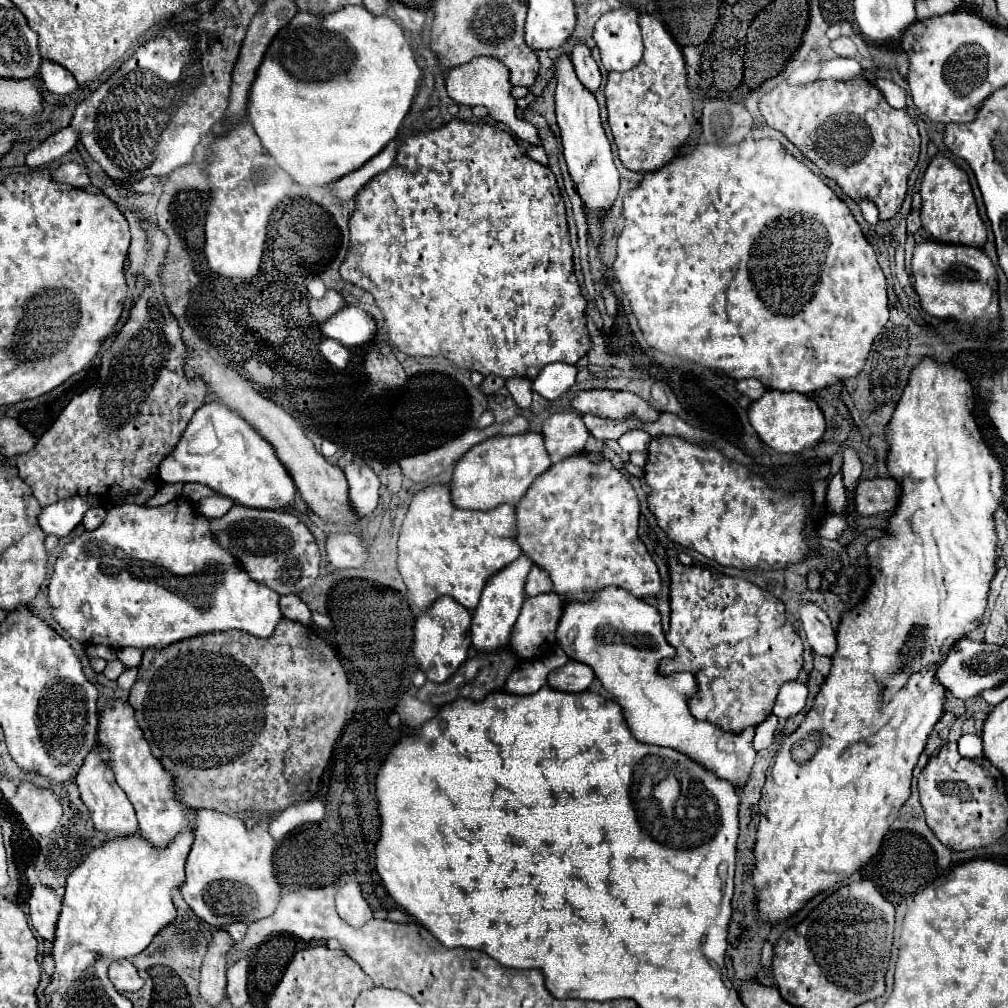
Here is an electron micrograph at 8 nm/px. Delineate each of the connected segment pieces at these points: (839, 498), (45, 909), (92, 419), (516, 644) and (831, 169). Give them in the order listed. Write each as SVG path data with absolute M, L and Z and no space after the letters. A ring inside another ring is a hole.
M840 468L839 472L834 475L828 484L826 506L827 511L830 513L841 514L846 507L846 496L842 478L843 472Z
M37 884L31 890L29 898L29 916L33 928L39 932L39 936L47 942L53 942L55 938L55 924L61 912L61 898L55 894L53 888Z
M133 212L125 214L131 226L131 272L147 278L147 286L139 300L133 304L129 318L113 340L111 348L107 348L101 356L101 372L99 382L93 384L81 396L75 396L53 426L39 438L37 446L13 458L15 466L19 466L19 476L25 484L31 486L33 496L41 506L55 504L57 500L67 500L73 496L99 496L99 498L119 498L127 496L127 502L145 504L157 488L161 486L159 464L161 460L175 448L181 434L185 432L193 412L205 404L205 384L197 380L189 380L183 374L185 352L187 346L181 340L181 328L173 314L167 308L165 296L161 292L159 274L163 268L163 258L167 250L167 236L159 228L143 230L139 226L139 218Z
M539 594L527 598L513 630L511 650L519 658L537 658L555 644L555 628L563 614L563 602L557 594Z
M817 62L801 64L787 78L789 84L782 80L759 100L759 112L849 198L855 202L869 198L879 208L879 218L891 220L905 200L907 180L919 158L917 124L905 110L891 108L879 88L865 76L845 82L817 80L819 70Z

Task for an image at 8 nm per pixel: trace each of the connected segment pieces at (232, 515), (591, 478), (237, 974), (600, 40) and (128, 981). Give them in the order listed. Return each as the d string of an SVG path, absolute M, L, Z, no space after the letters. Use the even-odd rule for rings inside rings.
M235 504L223 518L211 520L211 530L217 540L233 552L247 574L269 586L279 594L299 594L305 590L307 580L319 578L319 546L309 528L293 514L281 510L257 510Z
M583 454L569 456L543 472L517 504L517 542L539 568L547 570L555 592L565 598L587 598L603 586L621 586L637 598L655 596L661 590L661 578L645 544L637 536L639 500L627 476L611 462L591 464Z
M237 960L233 966L227 970L227 998L233 1006L243 1006L249 996L247 996L247 960Z
M623 6L603 14L597 20L593 40L607 70L623 72L635 68L641 62L641 56L645 54L645 42L641 40L637 18L639 12L635 8Z
M117 960L109 966L109 980L117 988L117 992L137 992L141 990L141 978L137 974L137 968L129 960Z

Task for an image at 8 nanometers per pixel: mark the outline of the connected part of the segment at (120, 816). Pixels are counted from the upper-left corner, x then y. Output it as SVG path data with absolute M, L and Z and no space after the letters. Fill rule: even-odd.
M97 744L89 752L89 756L85 758L85 764L79 768L75 780L77 780L77 786L81 790L81 800L89 808L97 830L107 832L109 836L127 836L127 834L135 834L139 830L135 810L133 810L131 802L127 800L125 792L115 782L115 774L109 766L109 752L103 746Z

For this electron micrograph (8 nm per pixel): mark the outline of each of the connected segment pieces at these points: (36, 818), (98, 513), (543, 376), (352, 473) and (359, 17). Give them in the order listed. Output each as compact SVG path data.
M21 782L15 798L11 800L15 812L23 818L33 836L51 834L63 814L59 796L49 788L39 788L31 782Z
M101 506L91 508L91 510L85 514L85 518L83 518L85 530L95 530L95 528L99 528L105 516L107 516L107 510L105 510L105 508L101 508Z
M549 364L541 370L541 374L533 380L533 390L543 396L545 400L559 400L561 396L565 396L577 380L577 368L569 366L569 364Z
M351 462L345 468L345 476L349 482L349 502L353 512L359 518L367 518L369 514L373 514L373 510L377 508L379 502L379 478L377 474L365 466L365 464L357 464Z
M345 6L341 10L327 12L327 14L297 12L295 18L285 28L281 28L279 34L273 38L273 42L269 44L269 48L265 52L265 60L257 68L257 76L249 88L247 120L251 122L251 126L255 130L255 134L259 136L263 148L275 158L277 166L293 178L293 182L297 182L299 186L305 186L305 188L327 186L327 184L333 184L333 180L339 180L341 176L347 176L349 172L361 168L367 160L377 156L397 136L397 130L399 130L405 114L409 112L411 100L417 92L417 84L419 84L421 76L423 74L421 74L421 70L413 58L413 50L411 50L407 38L403 36L401 26L395 24L389 16L373 16L363 6Z

